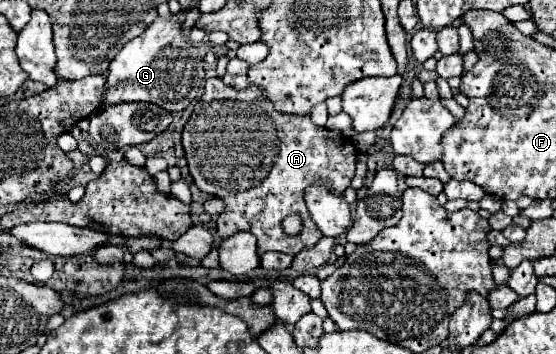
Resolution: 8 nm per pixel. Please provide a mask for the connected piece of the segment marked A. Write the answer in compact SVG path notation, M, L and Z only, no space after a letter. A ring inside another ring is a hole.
M220 78L206 80L204 96L194 106L192 116L184 126L182 144L196 186L210 196L226 198L226 210L218 216L218 236L226 240L236 232L250 232L258 238L258 254L274 250L294 256L300 250L314 246L322 238L322 232L308 214L304 202L304 188L312 182L326 180L334 188L334 192L344 192L344 188L354 176L358 156L356 148L352 146L352 140L312 124L310 116L278 112L256 84L250 84L246 90L236 90L226 86ZM290 214L300 214L304 220L304 230L298 236L288 236L282 230L282 218Z

